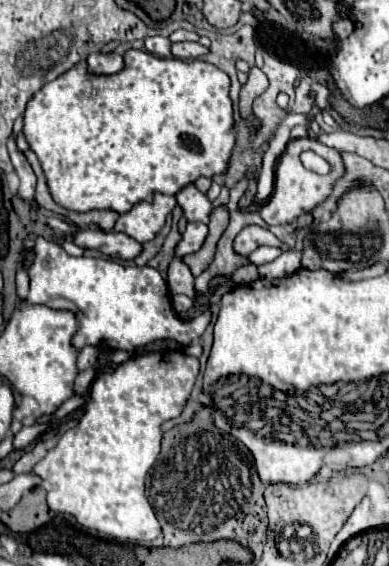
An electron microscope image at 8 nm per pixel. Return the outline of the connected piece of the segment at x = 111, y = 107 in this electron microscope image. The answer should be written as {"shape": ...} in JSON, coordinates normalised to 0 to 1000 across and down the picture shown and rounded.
{"shape":[[[334,87],[334,90],[319,94],[319,122],[293,129],[293,133],[237,133],[237,129],[226,129],[221,104],[211,104],[201,115],[190,115],[180,125],[170,125],[149,140],[118,147],[67,182],[57,235],[72,249],[72,260],[93,270],[93,277],[108,292],[108,302],[113,302],[113,313],[118,313],[134,352],[154,366],[180,369],[180,373],[201,373],[201,376],[221,376],[221,373],[237,373],[237,369],[283,369],[283,373],[298,373],[298,376],[314,380],[314,376],[329,376],[350,359],[386,355],[396,348],[396,341],[452,345],[468,330],[499,323],[514,309],[545,313],[555,306],[581,302],[586,284],[591,284],[591,267],[596,267],[602,249],[607,249],[602,217],[596,217],[596,178],[591,178],[586,161],[591,161],[586,133],[571,129],[560,118],[550,118],[540,111],[524,111],[514,104],[488,104],[488,108],[411,104],[411,101],[396,101],[386,94]]]}

